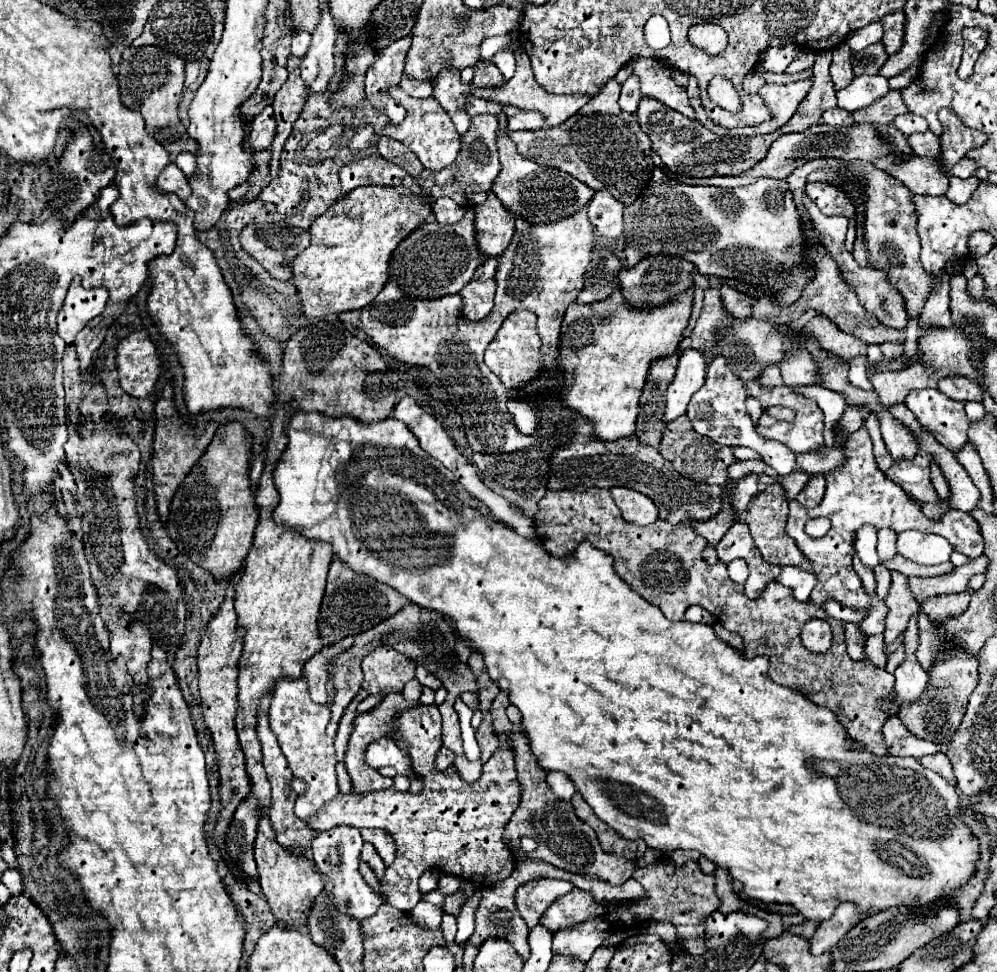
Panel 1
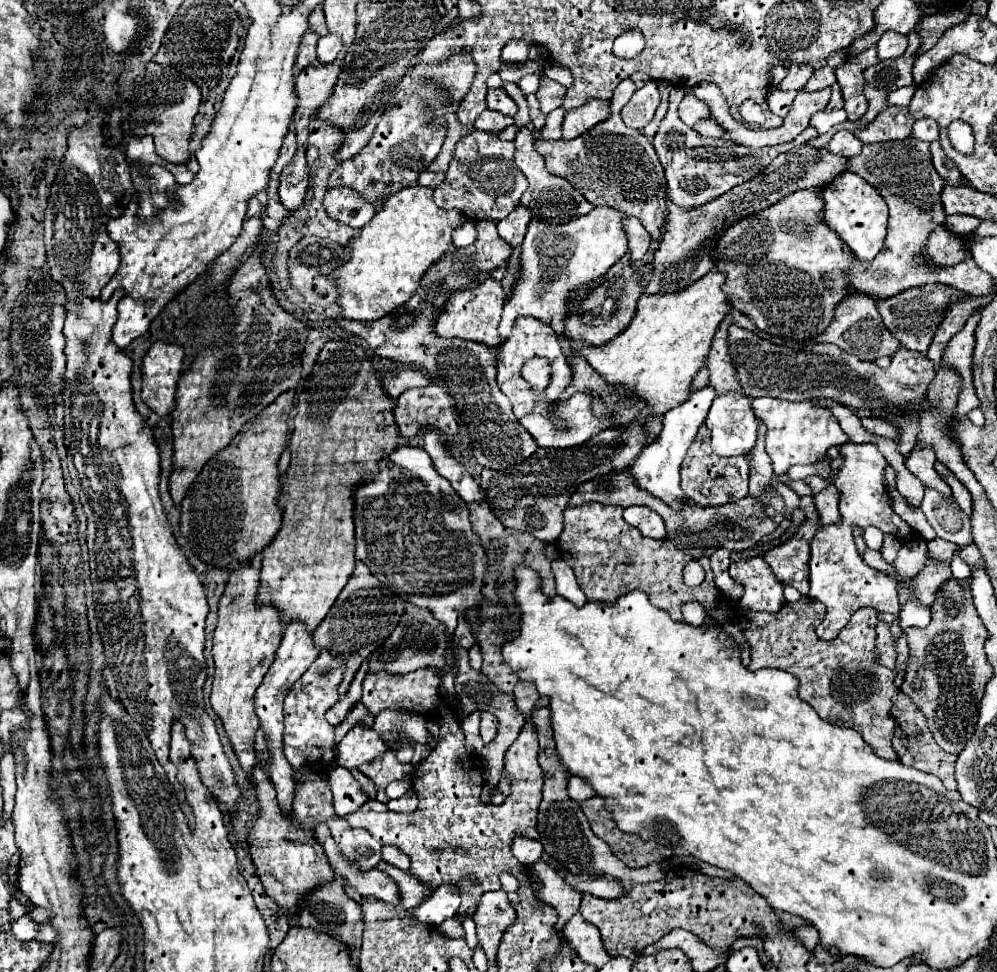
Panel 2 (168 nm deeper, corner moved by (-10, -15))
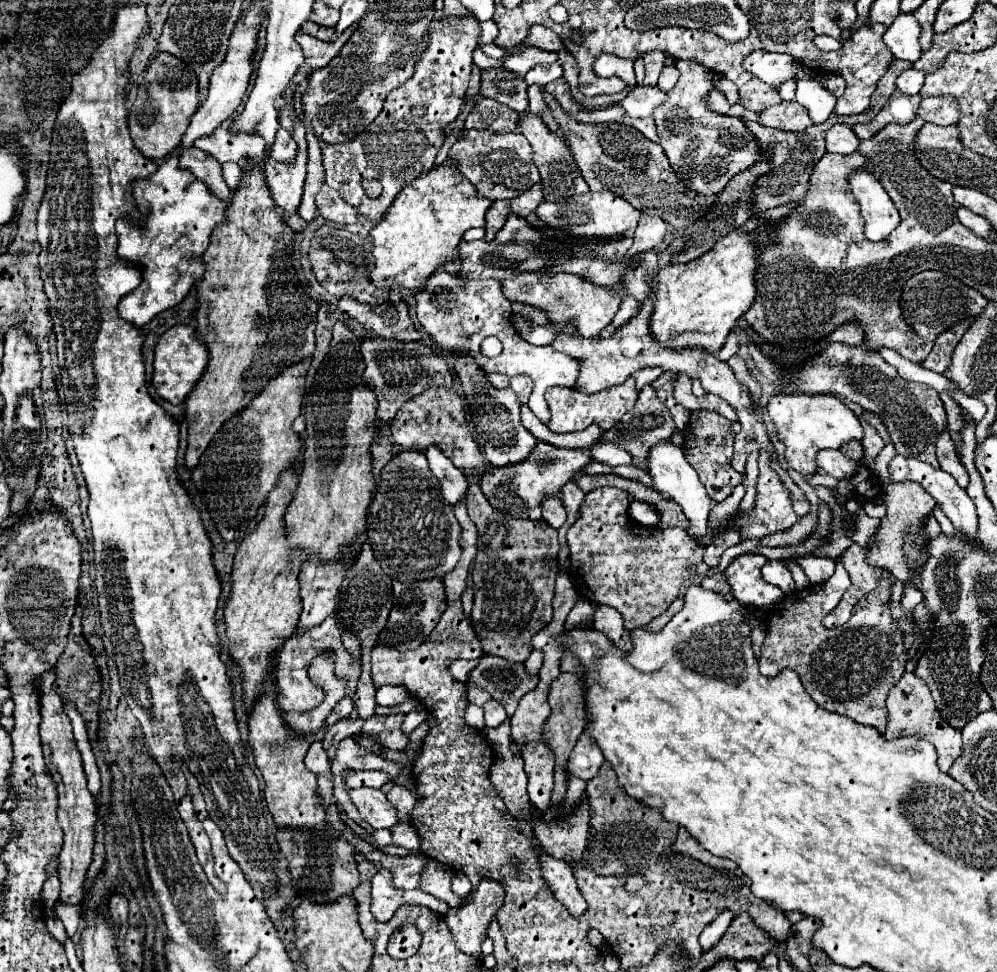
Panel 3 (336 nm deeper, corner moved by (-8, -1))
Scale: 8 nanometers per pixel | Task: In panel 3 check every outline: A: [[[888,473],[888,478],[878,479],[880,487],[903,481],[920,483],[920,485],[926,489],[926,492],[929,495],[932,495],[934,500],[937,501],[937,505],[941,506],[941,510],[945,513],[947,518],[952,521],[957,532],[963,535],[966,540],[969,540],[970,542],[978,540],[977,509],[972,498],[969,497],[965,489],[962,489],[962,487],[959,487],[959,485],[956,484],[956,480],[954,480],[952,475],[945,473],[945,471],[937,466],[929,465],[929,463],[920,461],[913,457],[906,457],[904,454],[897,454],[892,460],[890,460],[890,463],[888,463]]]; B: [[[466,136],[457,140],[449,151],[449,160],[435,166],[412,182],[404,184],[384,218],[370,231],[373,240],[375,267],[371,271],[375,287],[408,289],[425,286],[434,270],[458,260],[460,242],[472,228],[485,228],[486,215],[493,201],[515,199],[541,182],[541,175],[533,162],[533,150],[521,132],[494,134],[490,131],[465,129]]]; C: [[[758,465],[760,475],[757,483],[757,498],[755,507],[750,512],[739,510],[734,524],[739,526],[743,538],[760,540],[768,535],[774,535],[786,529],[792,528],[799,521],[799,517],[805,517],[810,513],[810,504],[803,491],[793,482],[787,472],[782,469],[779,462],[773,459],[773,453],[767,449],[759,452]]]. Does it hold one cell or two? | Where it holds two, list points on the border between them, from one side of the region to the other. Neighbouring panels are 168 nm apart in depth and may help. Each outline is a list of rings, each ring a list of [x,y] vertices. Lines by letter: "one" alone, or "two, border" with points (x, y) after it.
A: one
B: two, border (449, 160), (452, 159), (455, 162), (455, 167), (480, 196), (489, 198), (492, 201)
C: two, border (772, 458), (770, 465), (789, 492), (789, 498), (792, 502), (791, 506), (799, 516)

